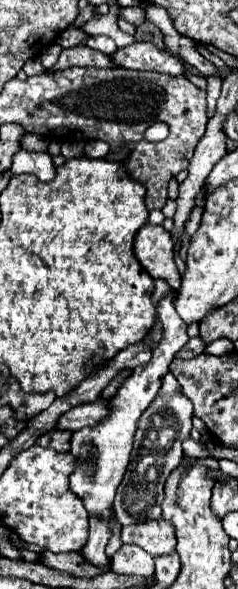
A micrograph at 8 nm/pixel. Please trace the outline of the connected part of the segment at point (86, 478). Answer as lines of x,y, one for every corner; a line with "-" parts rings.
168,292
158,302
158,320
164,326
164,338
158,344
158,348
152,350
150,362
134,368
132,376
120,386
118,394
108,400
112,404
110,416
106,420
102,420
94,428
82,428
82,430
74,432
72,442
70,442
72,444
70,452
78,458
76,470
70,476
70,490
78,498
82,498
82,502
84,502
84,506
86,506
86,510
90,516
98,516
109,522
111,528
114,528
112,538
110,538
110,542
106,546
106,554
108,554
109,558
122,546
122,542
118,538
120,524
114,518
113,501
116,488
122,482
122,476
124,476
126,466
128,466
128,458
130,458
130,452
132,452
132,442
134,442
134,432
136,432
138,418
140,418
142,410
146,410
148,404
158,394
162,378
168,374
168,366
170,366
174,354
188,342
186,324
176,314
172,300
174,300
174,292

